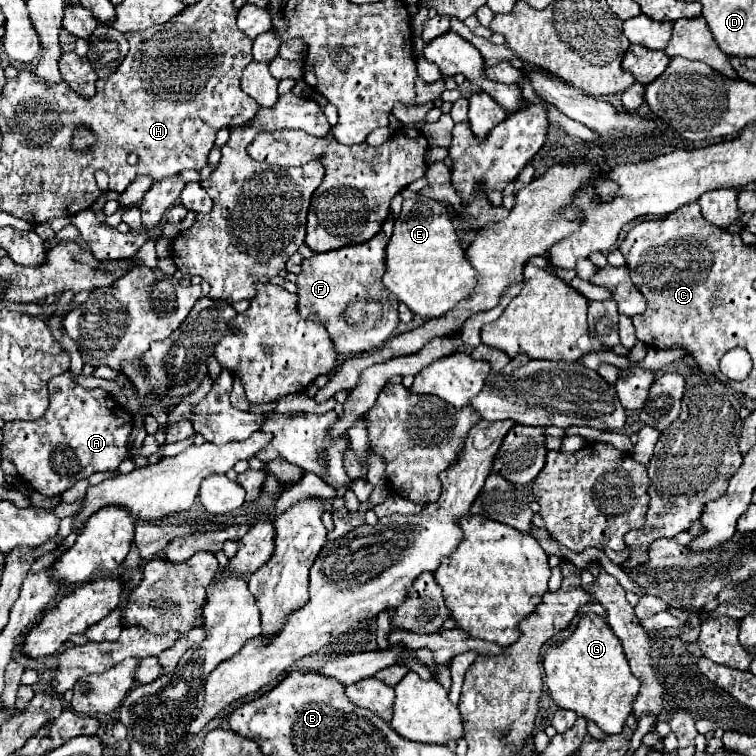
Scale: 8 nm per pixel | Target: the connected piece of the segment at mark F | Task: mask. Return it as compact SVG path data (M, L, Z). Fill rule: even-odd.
M389 217L373 241L351 245L349 249L335 249L333 253L315 253L311 259L303 259L301 263L303 269L297 275L299 309L303 315L317 315L317 319L323 321L337 353L341 355L357 355L379 347L399 325L399 301L397 297L393 299L383 285L385 247L391 233L393 219Z

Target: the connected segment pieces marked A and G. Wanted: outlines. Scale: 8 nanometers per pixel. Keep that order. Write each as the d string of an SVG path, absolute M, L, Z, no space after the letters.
M61 373L49 379L49 409L37 421L7 421L3 427L3 445L1 453L9 461L15 463L21 479L25 483L47 495L61 495L69 487L73 487L79 479L87 479L93 473L115 471L123 459L127 459L129 435L133 429L133 415L121 407L113 397L103 389L85 389L77 385L73 373Z
M583 615L569 639L547 649L543 667L549 693L561 709L571 709L579 717L597 723L607 735L623 729L625 719L633 713L633 699L639 693L639 681L629 671L621 643L599 615Z

